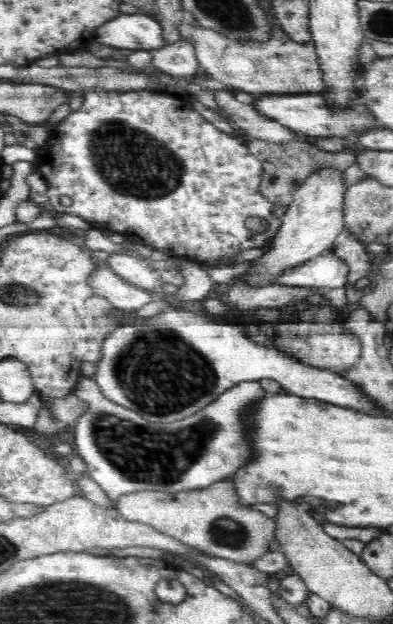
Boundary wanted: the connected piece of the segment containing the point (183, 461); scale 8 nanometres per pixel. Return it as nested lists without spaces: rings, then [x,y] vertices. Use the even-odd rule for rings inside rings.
[[[84,380],[80,383],[80,387],[77,387],[74,391],[74,395],[77,395],[81,401],[87,403],[88,410],[78,419],[76,419],[76,430],[74,431],[74,443],[76,444],[76,451],[78,455],[86,463],[86,471],[90,473],[91,478],[100,485],[100,487],[108,494],[110,500],[114,500],[117,503],[117,499],[128,492],[139,491],[157,491],[164,493],[174,493],[177,491],[202,489],[216,483],[218,480],[224,480],[236,473],[240,467],[250,464],[256,455],[255,449],[253,449],[252,440],[250,439],[252,429],[252,409],[256,407],[257,403],[262,402],[267,396],[262,385],[258,382],[243,382],[232,387],[231,390],[226,391],[223,395],[220,395],[218,399],[210,403],[207,407],[204,407],[201,411],[198,411],[195,415],[189,416],[186,419],[180,419],[170,424],[152,424],[150,421],[144,419],[140,415],[137,415],[134,411],[119,405],[116,402],[110,402],[110,400],[104,398],[104,394],[100,390],[98,383],[93,380]]]

